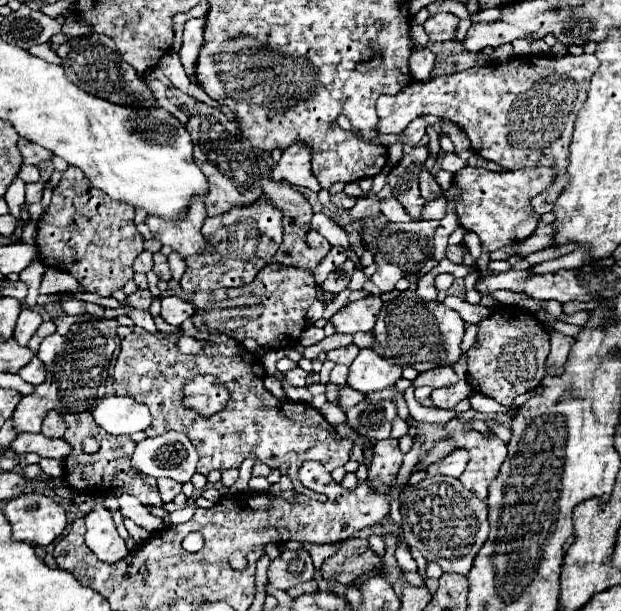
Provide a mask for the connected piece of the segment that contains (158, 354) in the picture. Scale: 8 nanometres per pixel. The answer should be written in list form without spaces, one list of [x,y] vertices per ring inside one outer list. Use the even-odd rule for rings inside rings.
[[[192,317],[180,328],[178,334],[152,335],[140,327],[118,327],[122,349],[114,367],[114,391],[116,395],[130,395],[150,407],[152,425],[146,429],[148,437],[158,437],[160,433],[168,431],[184,433],[200,455],[196,469],[202,475],[208,475],[212,469],[238,469],[246,455],[256,453],[260,463],[266,463],[270,469],[288,473],[298,485],[294,489],[306,497],[310,497],[310,489],[306,493],[296,479],[304,461],[320,461],[326,469],[336,469],[348,461],[352,441],[342,439],[334,427],[326,423],[318,409],[310,407],[308,403],[276,399],[270,391],[264,389],[264,367],[256,353],[250,353],[246,347],[224,333],[200,331]],[[184,334],[206,337],[212,345],[196,355],[182,355],[176,349],[176,339]],[[202,373],[220,379],[220,383],[224,383],[230,393],[228,407],[210,417],[196,415],[196,411],[188,411],[188,407],[182,403],[184,383]]]

